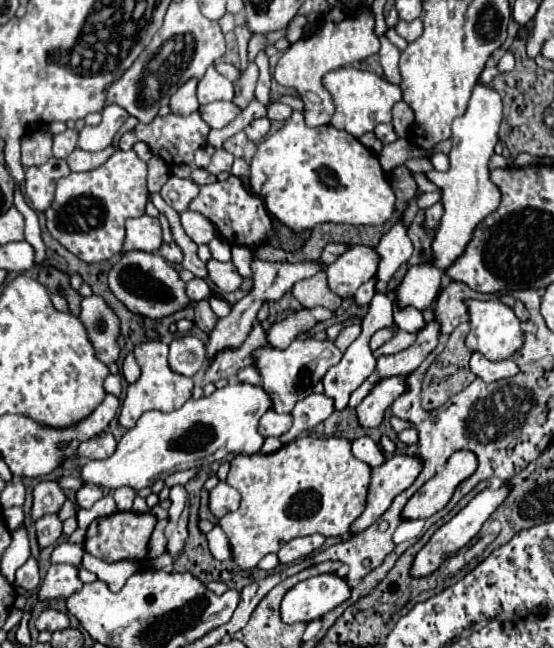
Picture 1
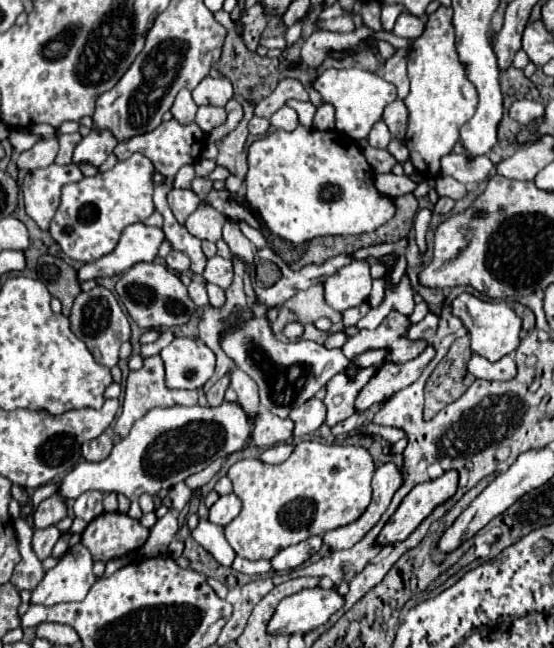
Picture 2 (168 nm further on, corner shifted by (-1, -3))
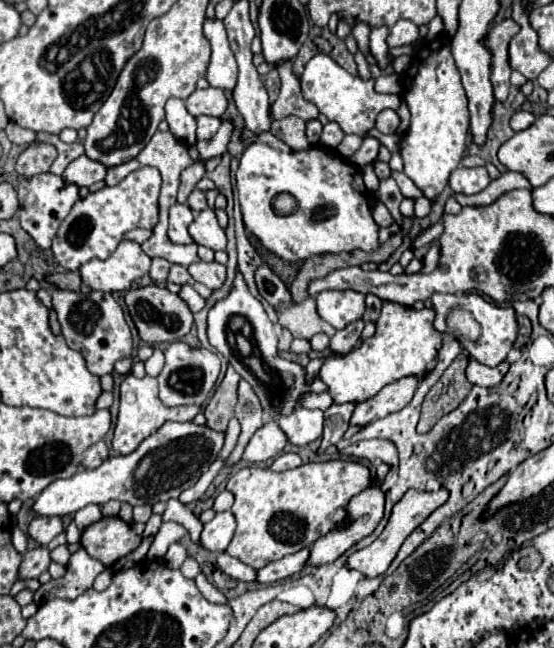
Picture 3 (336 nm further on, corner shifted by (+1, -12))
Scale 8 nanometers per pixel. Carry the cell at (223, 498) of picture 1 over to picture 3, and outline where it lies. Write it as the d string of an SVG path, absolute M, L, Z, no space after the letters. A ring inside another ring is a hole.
M219 512L215 514L215 518L211 522L205 524L203 532L201 532L201 544L207 550L215 550L215 552L223 552L235 532L235 516L233 512Z

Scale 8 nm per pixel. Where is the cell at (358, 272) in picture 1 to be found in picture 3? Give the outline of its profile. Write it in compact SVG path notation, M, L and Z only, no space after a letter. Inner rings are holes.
M327 290L317 296L317 312L333 328L341 330L365 312L365 294L357 290Z

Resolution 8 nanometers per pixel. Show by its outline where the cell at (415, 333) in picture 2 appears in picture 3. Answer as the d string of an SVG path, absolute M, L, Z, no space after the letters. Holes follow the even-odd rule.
M471 292L471 294L433 294L431 302L433 302L433 310L435 310L435 330L441 332L441 334L447 332L447 314L453 308L469 310L475 316L475 320L481 324L479 340L467 340L467 338L459 336L459 342L465 346L465 350L469 352L469 356L473 360L477 360L481 364L487 364L487 366L497 366L507 358L507 354L509 354L509 350L511 350L518 334L518 323L515 320L515 310L513 308L493 306L493 304L485 302L481 296L477 296L475 292Z

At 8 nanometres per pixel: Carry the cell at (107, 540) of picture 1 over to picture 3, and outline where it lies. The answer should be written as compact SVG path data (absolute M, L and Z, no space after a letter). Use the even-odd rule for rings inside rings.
M101 518L81 536L81 546L89 552L89 556L101 560L107 568L133 552L139 544L141 536L137 536L121 518Z

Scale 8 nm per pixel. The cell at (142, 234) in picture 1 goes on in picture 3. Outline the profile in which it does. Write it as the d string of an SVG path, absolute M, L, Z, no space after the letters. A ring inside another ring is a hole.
M123 240L117 250L107 258L107 260L91 260L85 266L81 266L81 278L91 290L101 290L101 292L123 292L129 290L131 284L139 278L143 278L151 268L151 258L143 252L143 248L137 242Z

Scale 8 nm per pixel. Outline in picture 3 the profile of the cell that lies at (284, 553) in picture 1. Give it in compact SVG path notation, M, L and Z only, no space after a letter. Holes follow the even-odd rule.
M303 548L281 560L275 560L257 572L257 582L273 584L273 582L287 580L287 578L299 574L303 570L303 566L307 564L307 560L309 560L309 548Z

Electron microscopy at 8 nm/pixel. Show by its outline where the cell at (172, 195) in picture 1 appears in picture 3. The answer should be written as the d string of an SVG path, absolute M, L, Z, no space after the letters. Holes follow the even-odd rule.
M173 204L169 208L169 238L175 244L189 244L187 226L193 222L193 210L187 204Z

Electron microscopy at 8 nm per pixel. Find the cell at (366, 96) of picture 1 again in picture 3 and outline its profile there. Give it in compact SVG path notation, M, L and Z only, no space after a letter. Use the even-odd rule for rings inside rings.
M317 54L305 66L301 76L301 90L305 100L313 102L321 114L331 122L337 122L345 134L357 134L365 138L371 128L375 128L375 118L385 108L399 108L397 94L379 94L373 90L373 80L361 80L359 76L343 70L335 60L325 54Z

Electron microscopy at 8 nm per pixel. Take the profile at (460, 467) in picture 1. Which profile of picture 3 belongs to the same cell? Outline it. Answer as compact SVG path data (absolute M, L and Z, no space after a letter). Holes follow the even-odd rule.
M441 488L441 490L437 490L437 492L407 490L405 496L393 506L391 518L389 518L385 530L379 534L379 538L377 538L373 544L369 544L367 548L353 552L353 554L349 556L349 560L347 560L347 566L353 568L353 570L359 570L361 574L365 574L365 576L369 576L369 578L381 576L381 574L389 568L389 564L393 562L393 558L397 556L397 552L399 552L401 544L405 542L405 538L407 538L433 510L437 510L439 506L443 506L447 500L449 500L449 492L447 492L445 488Z

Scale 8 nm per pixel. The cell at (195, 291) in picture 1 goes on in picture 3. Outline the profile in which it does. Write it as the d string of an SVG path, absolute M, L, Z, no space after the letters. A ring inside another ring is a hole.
M185 284L185 286L181 288L179 296L187 302L187 306L191 308L191 312L199 312L199 310L205 306L205 300L203 300L203 298L201 298L189 284Z

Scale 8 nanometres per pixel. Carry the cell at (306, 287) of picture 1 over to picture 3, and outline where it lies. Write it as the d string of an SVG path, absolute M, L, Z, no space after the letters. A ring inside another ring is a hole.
M313 296L305 298L301 304L293 304L283 312L279 312L279 324L283 328L289 328L295 338L307 338L307 340L317 332L325 332L327 336L333 336L337 332L331 324L321 320Z

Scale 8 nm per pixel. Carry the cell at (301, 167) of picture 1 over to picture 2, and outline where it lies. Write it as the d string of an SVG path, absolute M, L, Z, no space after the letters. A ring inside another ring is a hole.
M299 125L295 131L273 131L261 139L255 139L247 149L247 175L245 175L245 199L259 215L265 227L281 239L299 245L315 237L329 235L361 235L375 231L395 215L395 205L389 197L381 197L373 183L373 171L367 159L363 159L361 147L351 137L339 131L317 131L315 127Z

